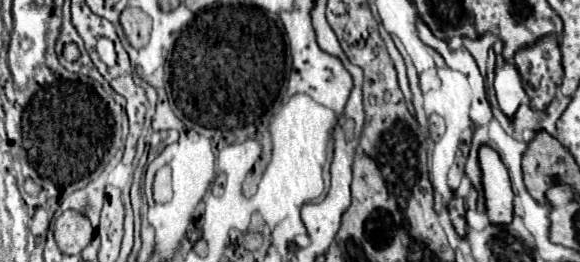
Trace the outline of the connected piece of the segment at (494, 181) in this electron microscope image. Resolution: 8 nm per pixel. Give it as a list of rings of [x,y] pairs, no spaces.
[[[491,146],[479,148],[481,184],[485,196],[485,214],[491,224],[511,224],[513,220],[513,190],[507,166]]]

